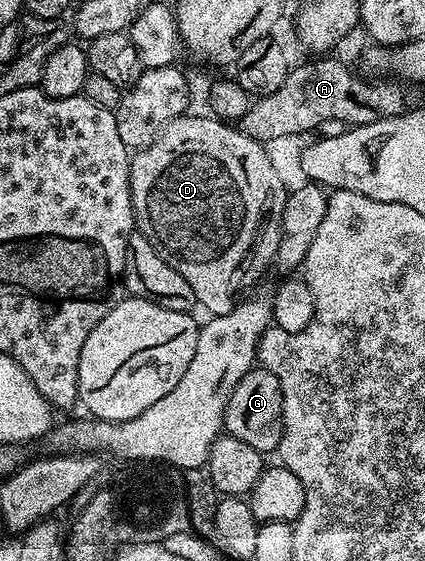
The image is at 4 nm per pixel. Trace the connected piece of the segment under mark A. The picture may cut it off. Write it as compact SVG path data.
M314 59L307 65L295 64L289 75L272 95L251 100L248 111L240 122L244 135L263 143L278 141L281 137L294 137L297 133L316 131L327 119L340 119L347 127L367 125L385 117L398 117L408 109L405 84L394 79L378 79L373 85L357 77L346 65L338 61Z

